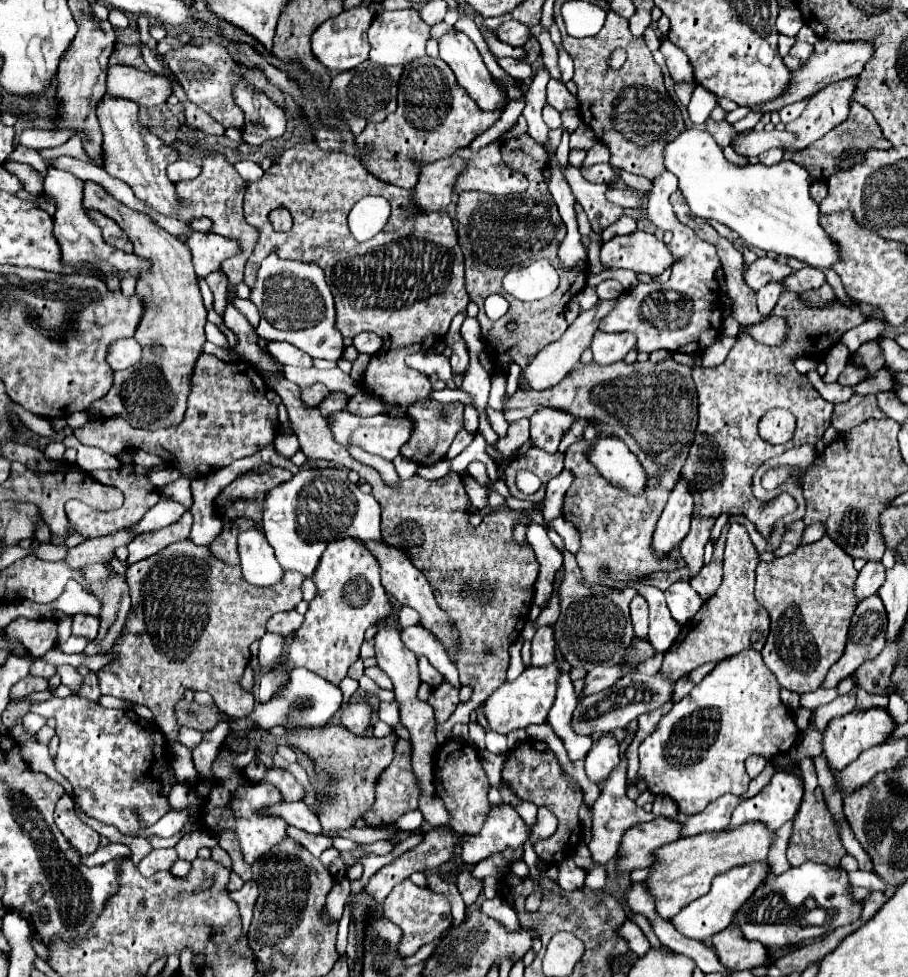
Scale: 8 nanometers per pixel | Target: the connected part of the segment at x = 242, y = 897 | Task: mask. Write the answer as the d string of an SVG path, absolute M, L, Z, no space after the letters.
M247 881L243 885L243 889L229 893L229 897L239 905L243 931L247 934L251 924L251 917L253 917L253 903L257 899L257 883L255 881Z

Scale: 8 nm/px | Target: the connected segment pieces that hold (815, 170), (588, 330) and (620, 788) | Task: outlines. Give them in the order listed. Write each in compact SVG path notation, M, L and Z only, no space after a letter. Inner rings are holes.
M853 103L851 111L849 111L849 117L841 125L837 125L835 129L831 129L825 137L821 137L817 143L809 145L805 151L801 151L801 153L785 153L783 159L793 161L793 163L805 167L809 171L809 177L813 181L825 181L825 179L829 179L837 171L849 171L849 169L853 169L861 161L861 155L865 155L869 149L883 149L885 151L885 149L891 149L891 143L883 137L883 133L877 127L877 121L873 119L871 111L865 109L865 107L861 107L859 103ZM851 149L855 151L853 159L847 157L847 153Z
M599 301L593 309L583 311L583 313L575 319L575 323L571 323L571 325L567 327L567 331L563 333L563 337L561 337L559 341L549 343L547 347L543 347L543 349L533 357L533 361L525 367L525 371L521 373L523 379L527 381L527 385L529 385L531 389L535 389L535 391L543 391L543 389L549 389L549 387L557 385L557 383L579 363L579 357L581 357L581 353L589 347L589 343L591 343L591 339L593 339L593 333L597 331L601 319L615 307L615 303L617 303L617 301Z
M627 751L621 753L619 767L615 767L613 775L609 775L605 781L607 783L601 785L601 795L599 795L599 799L593 805L593 827L591 827L591 835L593 837L591 837L591 843L587 845L595 865L605 865L609 859L613 859L617 855L617 843L619 843L621 835L629 827L633 827L637 823L643 823L643 821L657 819L653 813L643 811L641 807L635 805L635 801L631 801L625 795L625 789L627 789Z

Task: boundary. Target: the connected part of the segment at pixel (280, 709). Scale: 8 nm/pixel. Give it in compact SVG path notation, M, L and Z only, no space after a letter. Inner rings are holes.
M293 669L289 677L291 677L291 683L285 687L285 691L271 697L267 703L255 703L255 709L251 713L253 721L263 729L273 725L323 727L325 723L329 723L341 705L341 689L305 669Z

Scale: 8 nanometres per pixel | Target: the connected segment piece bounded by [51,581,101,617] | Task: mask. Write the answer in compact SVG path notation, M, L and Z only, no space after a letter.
M69 581L65 585L65 591L59 595L57 601L51 603L53 611L59 609L67 615L75 615L75 613L91 613L99 617L101 611L101 601L97 597L93 597L91 593L87 593L85 589L81 589L81 585L77 581Z

